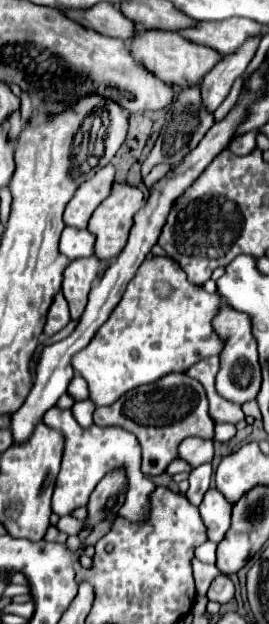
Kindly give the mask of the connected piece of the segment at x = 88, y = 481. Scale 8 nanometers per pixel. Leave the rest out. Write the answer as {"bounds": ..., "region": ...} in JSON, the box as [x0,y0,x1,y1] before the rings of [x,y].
{"bounds":[44,408,156,522],"region":[[[50,408],[44,414],[44,424],[62,432],[64,436],[64,454],[62,454],[62,468],[56,478],[56,488],[52,496],[52,512],[58,516],[70,514],[78,506],[86,506],[88,496],[96,488],[96,484],[112,470],[124,470],[128,478],[128,492],[125,494],[125,502],[119,510],[118,515],[136,522],[144,520],[148,514],[148,494],[156,488],[150,478],[146,478],[140,472],[140,444],[132,432],[124,428],[100,428],[100,426],[90,426],[82,428],[70,410],[60,410],[60,408]]]}

